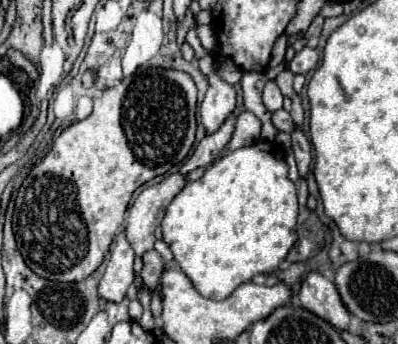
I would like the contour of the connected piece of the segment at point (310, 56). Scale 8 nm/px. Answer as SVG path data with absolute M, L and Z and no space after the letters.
M306 46L300 52L296 52L296 56L288 64L288 68L292 70L292 74L308 74L310 70L316 68L316 64L318 64L318 52Z

